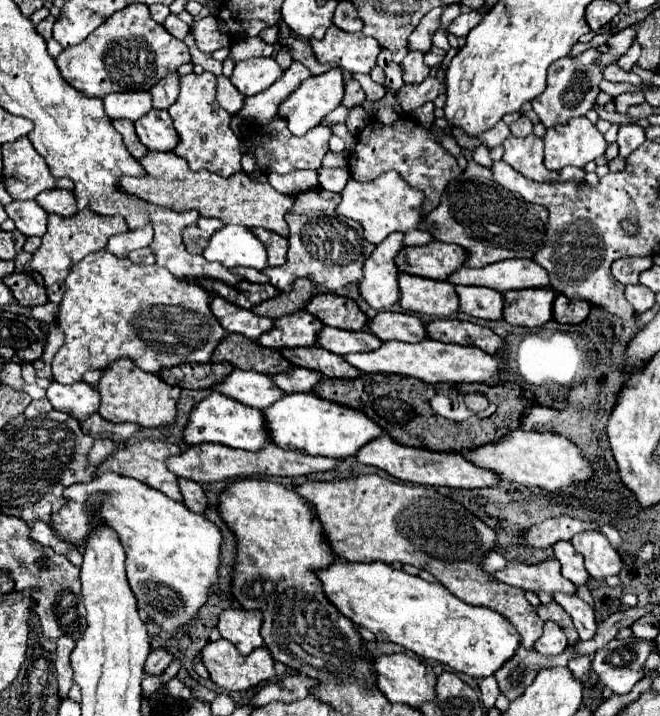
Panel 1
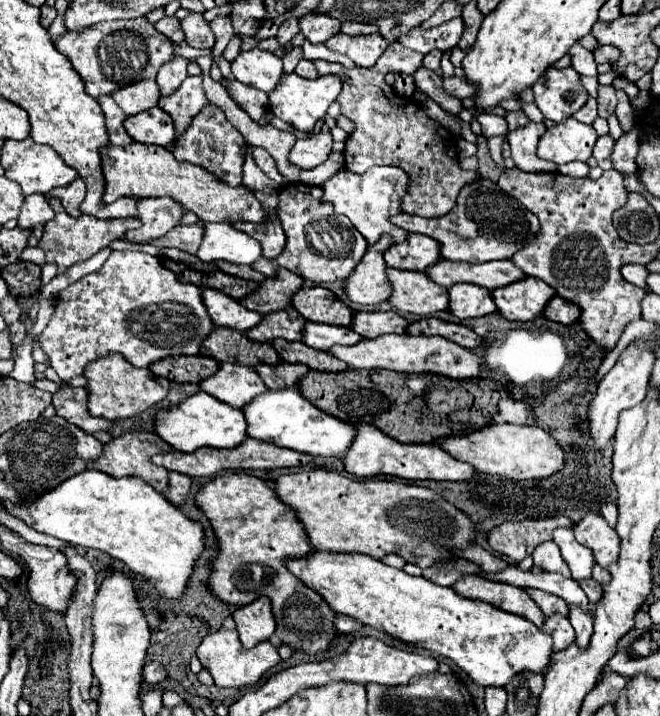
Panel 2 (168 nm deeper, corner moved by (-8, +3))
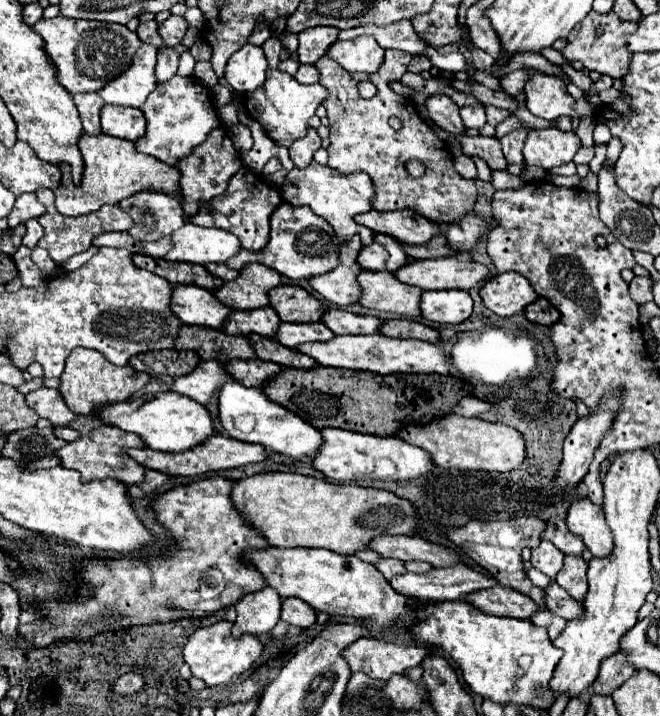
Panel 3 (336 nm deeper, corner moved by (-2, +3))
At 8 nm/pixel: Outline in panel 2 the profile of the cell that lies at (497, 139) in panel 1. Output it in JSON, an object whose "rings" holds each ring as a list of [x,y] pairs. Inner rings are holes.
{"rings":[[[480,113],[478,121],[482,125],[482,135],[486,139],[496,137],[496,135],[506,135],[508,133],[508,125],[504,121],[504,117],[498,117],[494,113]]]}

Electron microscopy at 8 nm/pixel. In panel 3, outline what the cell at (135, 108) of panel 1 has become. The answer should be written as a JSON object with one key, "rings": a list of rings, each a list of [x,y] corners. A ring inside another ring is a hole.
{"rings":[[[142,45],[134,53],[128,69],[98,91],[100,97],[112,105],[126,105],[126,107],[144,105],[148,93],[152,93],[152,89],[156,87],[154,77],[156,53],[158,49],[154,45]]]}

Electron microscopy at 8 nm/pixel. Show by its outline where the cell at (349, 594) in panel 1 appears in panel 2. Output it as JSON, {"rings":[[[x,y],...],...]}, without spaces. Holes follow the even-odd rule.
{"rings":[[[312,551],[310,555],[302,559],[290,559],[288,569],[304,581],[308,587],[318,591],[336,613],[354,617],[356,621],[370,625],[378,631],[384,631],[404,643],[410,643],[420,649],[428,649],[432,653],[444,655],[452,659],[462,671],[470,675],[470,679],[482,687],[488,685],[506,685],[516,673],[520,671],[534,671],[534,673],[546,673],[552,645],[550,637],[534,627],[528,619],[520,615],[510,615],[508,611],[496,609],[490,603],[474,601],[458,595],[450,587],[440,587],[424,577],[414,577],[404,573],[402,569],[394,569],[384,565],[382,561],[370,557],[370,555],[354,555],[354,553],[326,553],[326,551]]]}

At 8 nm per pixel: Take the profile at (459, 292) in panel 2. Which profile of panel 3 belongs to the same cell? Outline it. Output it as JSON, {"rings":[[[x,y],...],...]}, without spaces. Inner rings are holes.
{"rings":[[[458,289],[422,293],[420,313],[434,323],[462,323],[472,313],[472,299],[468,291]]]}

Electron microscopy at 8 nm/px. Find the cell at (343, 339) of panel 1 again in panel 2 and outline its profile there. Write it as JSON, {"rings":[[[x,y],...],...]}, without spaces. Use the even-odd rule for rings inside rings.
{"rings":[[[306,323],[304,329],[304,343],[320,351],[328,351],[334,345],[356,345],[358,341],[362,341],[362,335],[358,335],[350,327]]]}

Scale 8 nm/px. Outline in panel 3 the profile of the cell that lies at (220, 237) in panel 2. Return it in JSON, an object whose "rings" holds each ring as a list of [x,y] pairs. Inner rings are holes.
{"rings":[[[184,223],[176,233],[172,233],[172,249],[164,255],[166,261],[184,261],[196,265],[208,263],[226,263],[228,257],[236,255],[240,241],[232,233],[222,229],[196,227]]]}

